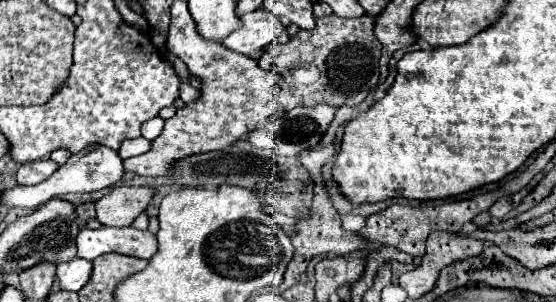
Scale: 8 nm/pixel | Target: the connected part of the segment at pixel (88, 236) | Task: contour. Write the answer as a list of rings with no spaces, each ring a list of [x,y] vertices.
[[[100,227],[80,229],[78,257],[96,259],[102,253],[120,253],[138,259],[150,259],[158,251],[156,235],[148,229],[138,231],[134,227]]]

